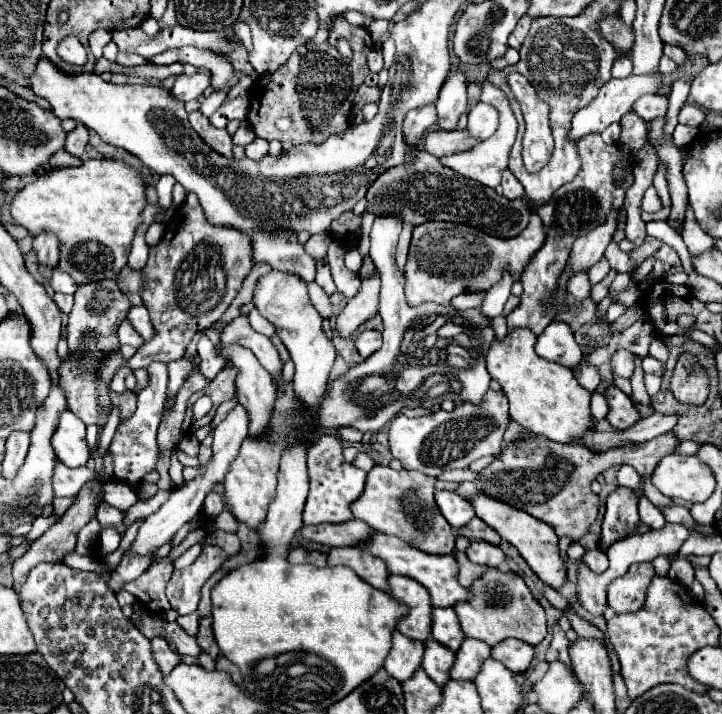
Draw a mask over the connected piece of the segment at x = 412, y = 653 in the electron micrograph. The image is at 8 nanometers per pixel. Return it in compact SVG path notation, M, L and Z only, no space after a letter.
M395 631L393 633L393 647L391 647L389 655L385 657L383 667L395 679L405 681L421 665L421 651L423 651L421 641L409 639L409 637L401 635L399 631Z

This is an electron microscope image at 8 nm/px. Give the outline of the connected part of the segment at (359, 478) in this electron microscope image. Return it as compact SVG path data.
M323 435L307 453L309 469L309 497L303 511L305 525L317 523L343 523L353 519L349 505L363 493L367 473L343 457L343 445L335 435Z

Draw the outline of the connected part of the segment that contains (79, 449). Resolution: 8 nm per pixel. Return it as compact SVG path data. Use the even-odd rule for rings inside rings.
M63 411L57 419L51 447L55 455L69 467L81 467L89 459L89 449L85 443L85 423L77 419L71 411Z

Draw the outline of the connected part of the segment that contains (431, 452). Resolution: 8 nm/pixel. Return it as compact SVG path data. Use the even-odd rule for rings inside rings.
M489 391L489 395L485 395L485 403L481 405L463 403L453 411L439 409L429 417L415 419L397 415L389 429L389 449L405 469L421 471L425 475L439 477L449 469L467 469L471 461L501 451L501 437L509 419L507 411L509 405L505 395Z

